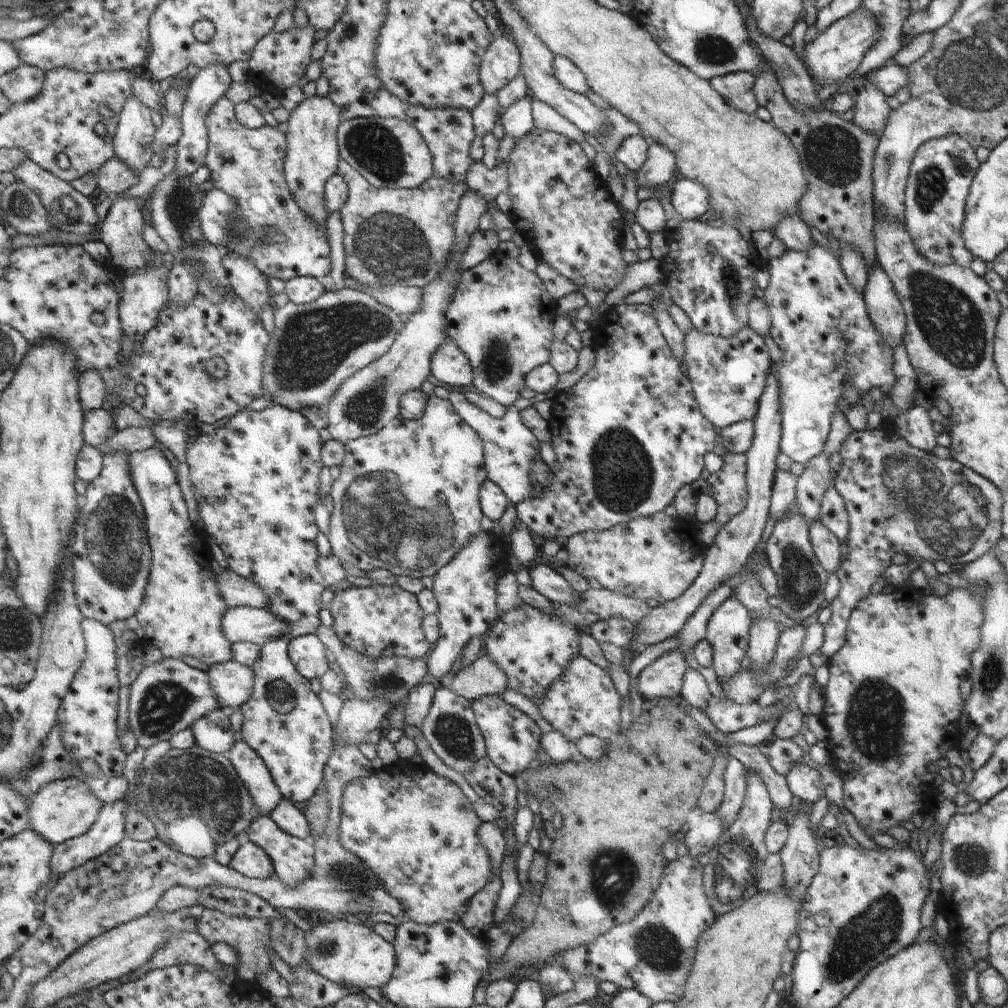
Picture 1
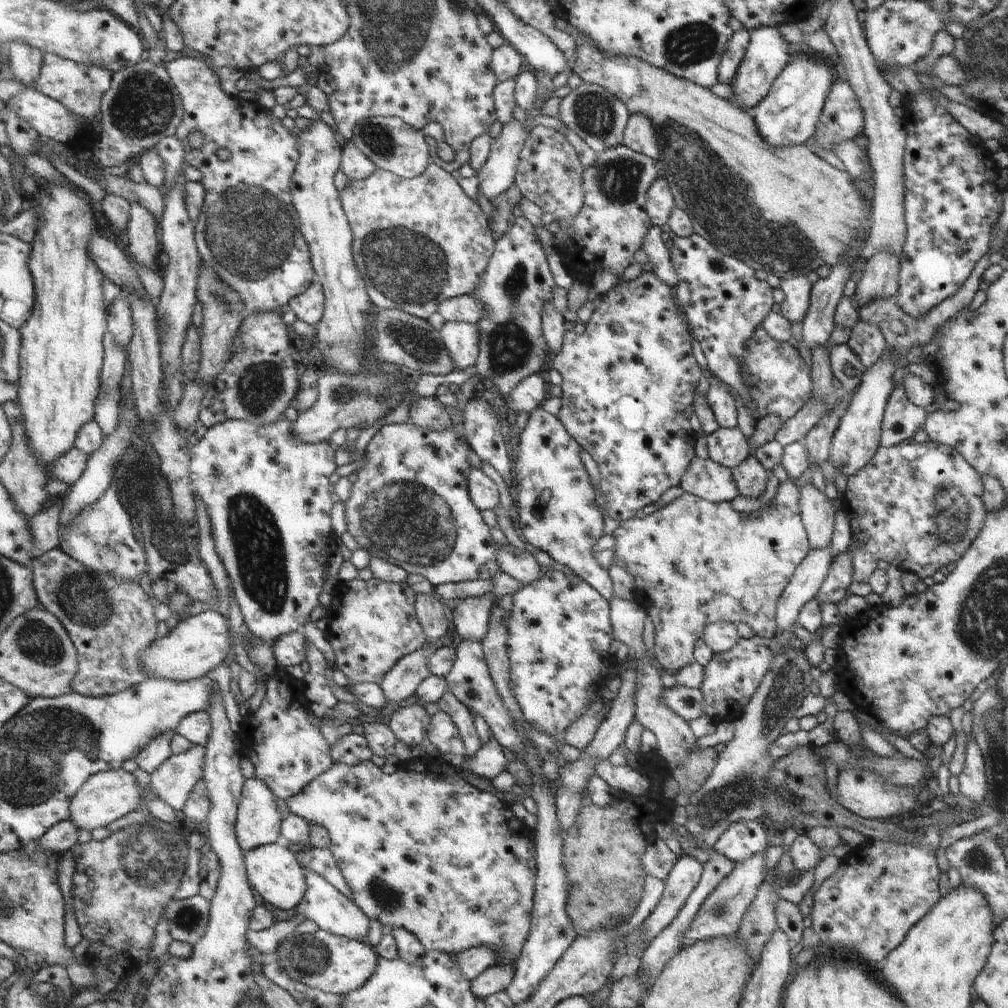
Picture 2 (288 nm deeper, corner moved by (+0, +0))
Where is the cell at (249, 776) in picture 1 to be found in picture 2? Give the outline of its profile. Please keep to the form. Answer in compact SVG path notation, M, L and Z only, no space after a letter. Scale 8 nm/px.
M259 776L245 778L243 798L239 806L239 820L237 820L237 840L243 852L259 846L267 846L267 844L277 844L277 840L283 840L281 828L285 820L281 818L281 808L277 800L279 800L277 794L271 790L271 786L265 780L261 780Z

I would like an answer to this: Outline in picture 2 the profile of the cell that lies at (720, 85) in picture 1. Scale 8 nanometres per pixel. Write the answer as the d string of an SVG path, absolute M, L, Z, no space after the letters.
M747 30L733 32L733 36L729 38L727 48L725 48L723 56L721 56L719 68L717 68L717 84L727 84L727 86L731 86L733 76L737 74L737 68L739 68L739 64L741 64L741 60L743 60L747 42L749 42Z

